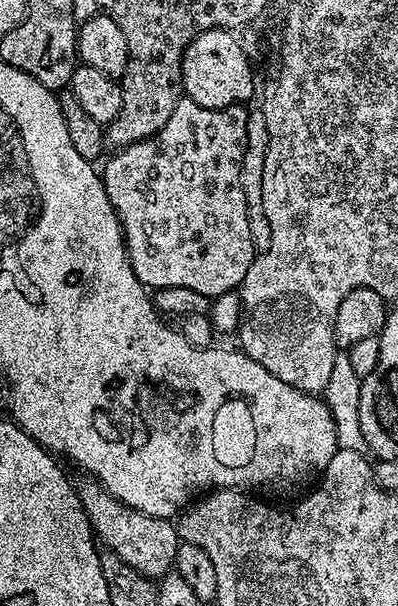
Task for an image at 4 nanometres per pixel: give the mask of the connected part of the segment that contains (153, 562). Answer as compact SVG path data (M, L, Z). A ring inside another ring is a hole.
M84 478L81 484L77 483L75 490L84 507L84 513L88 516L95 539L103 547L114 550L114 554L118 554L118 558L122 558L126 566L138 570L138 574L143 576L159 578L173 571L178 546L182 541L171 519L142 514L126 506L91 478Z

